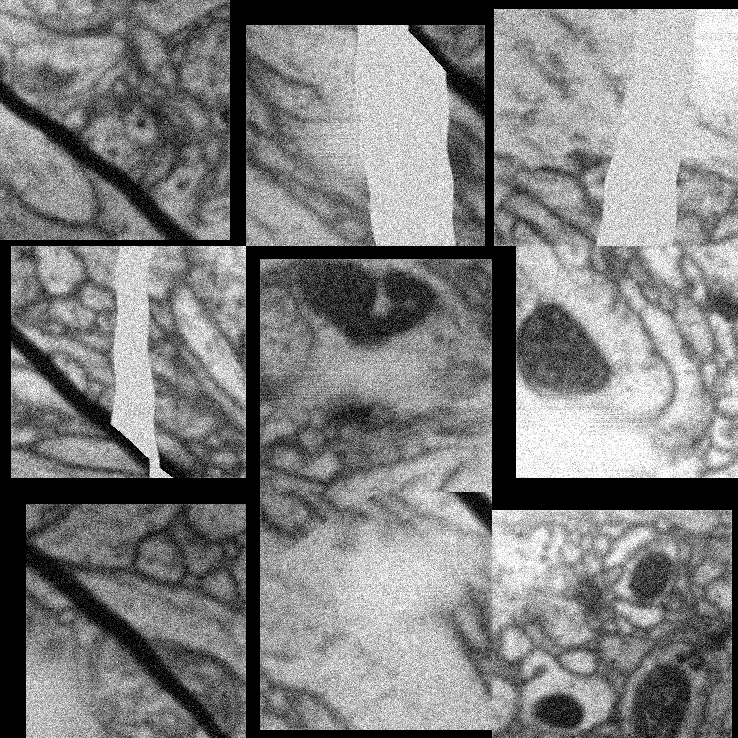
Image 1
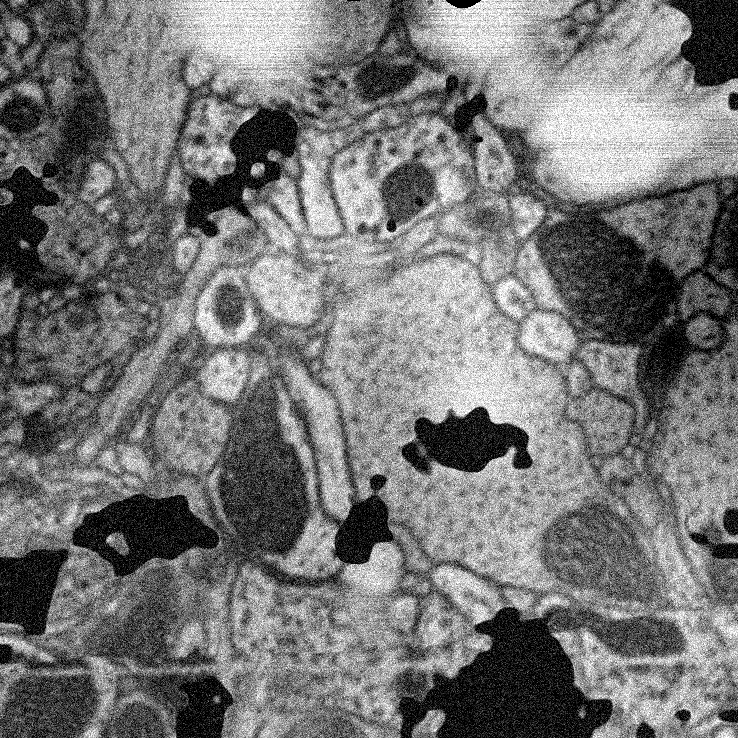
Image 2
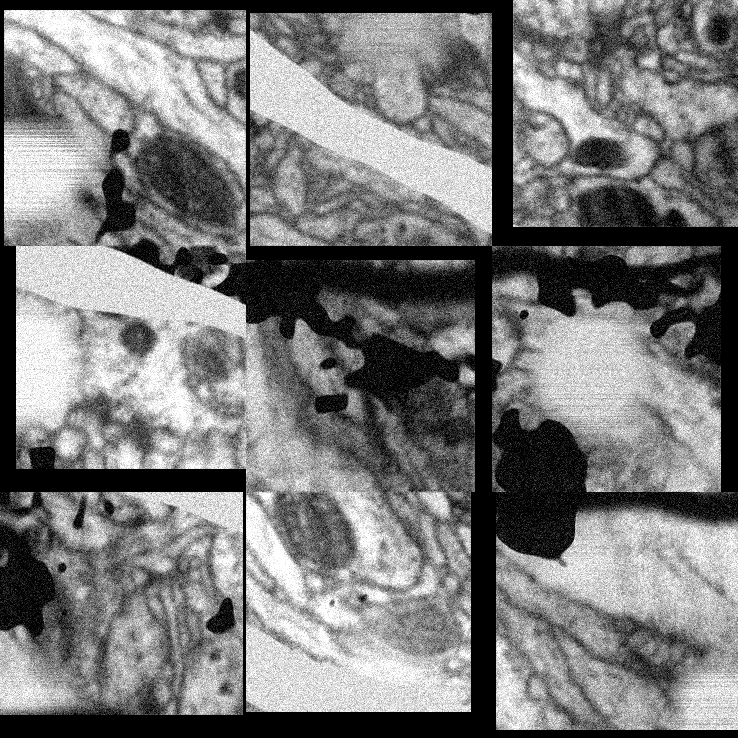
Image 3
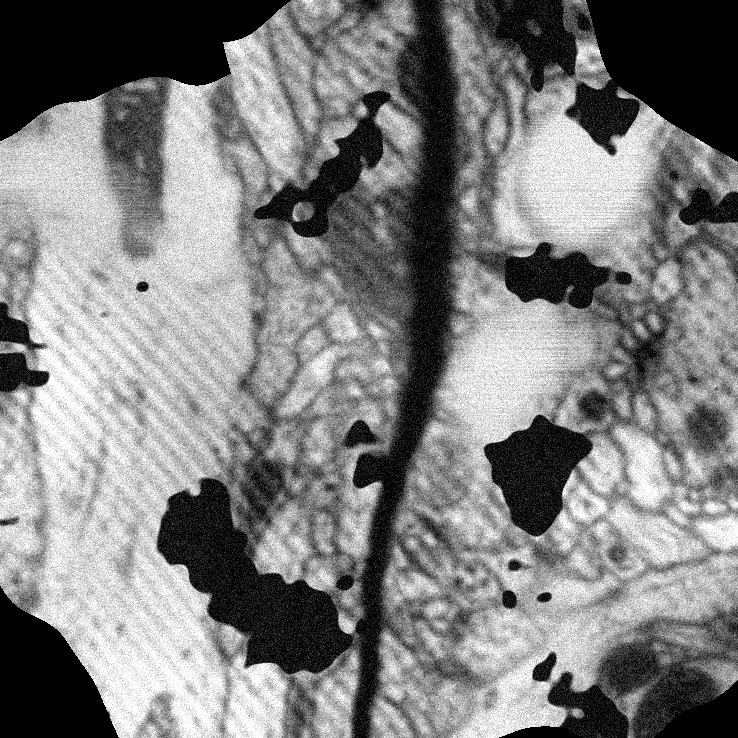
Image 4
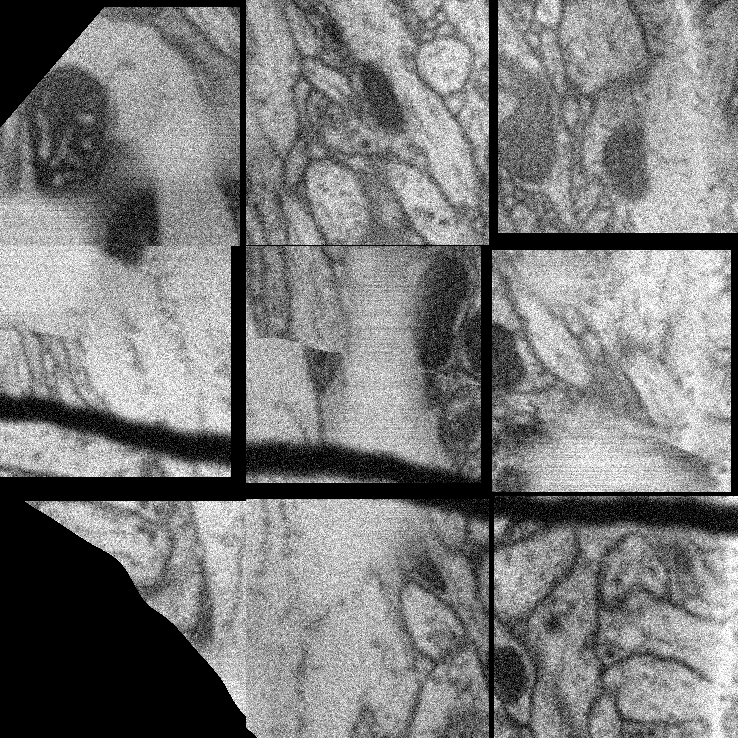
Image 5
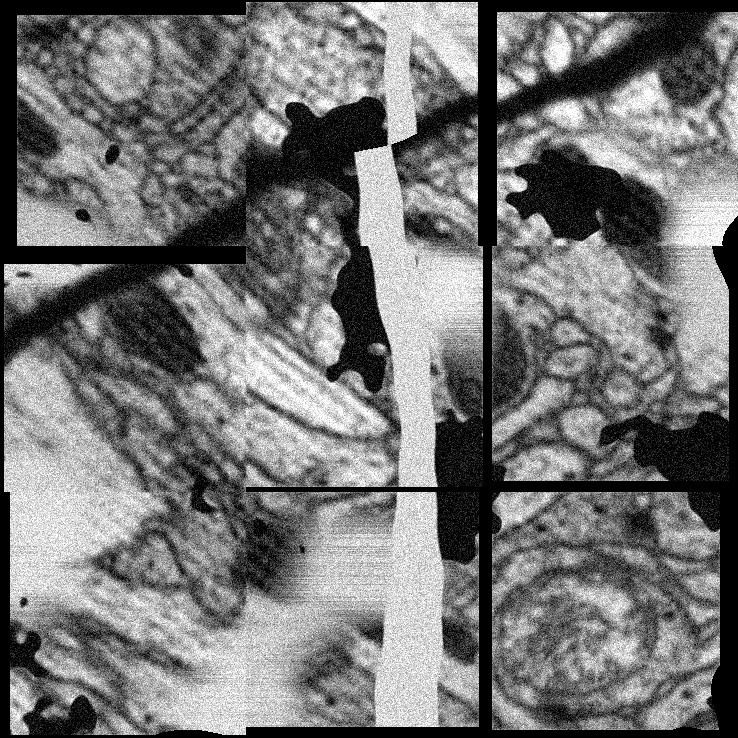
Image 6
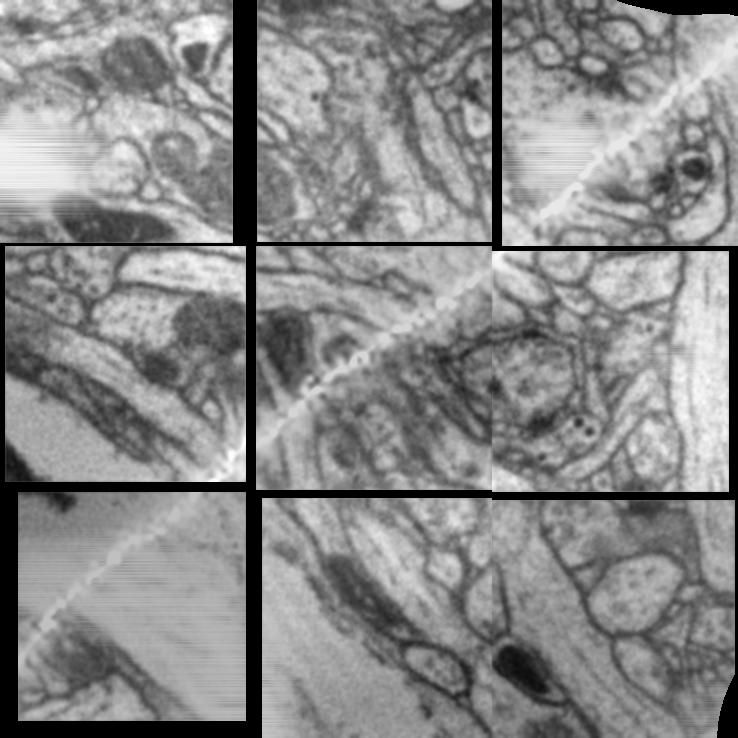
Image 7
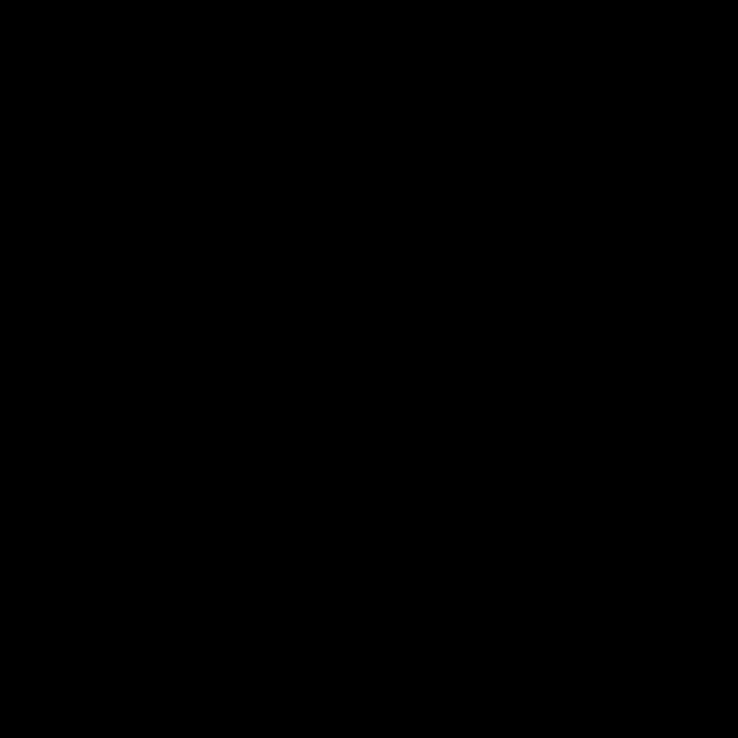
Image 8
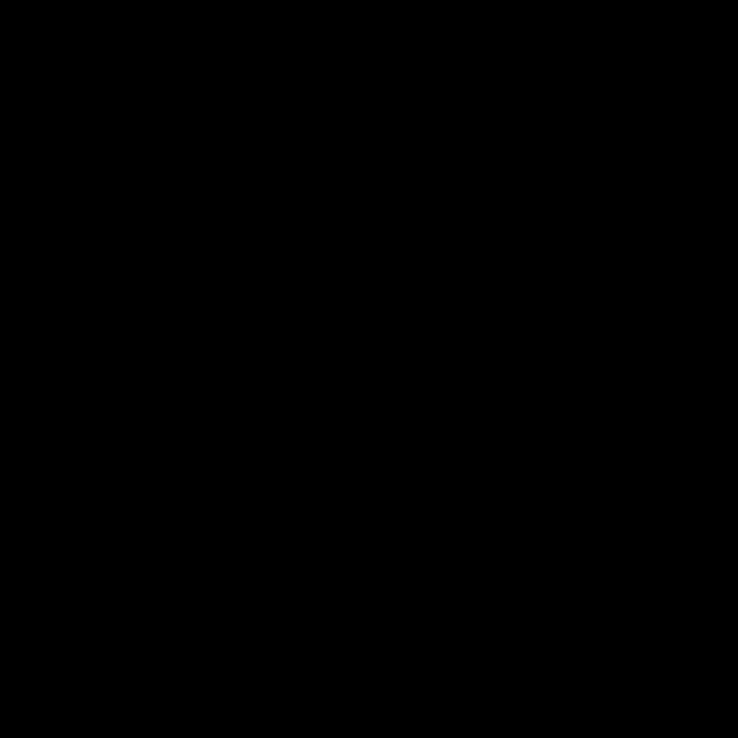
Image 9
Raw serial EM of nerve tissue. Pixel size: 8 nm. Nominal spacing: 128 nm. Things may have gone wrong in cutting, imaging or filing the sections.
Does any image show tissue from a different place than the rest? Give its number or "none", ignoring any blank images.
2

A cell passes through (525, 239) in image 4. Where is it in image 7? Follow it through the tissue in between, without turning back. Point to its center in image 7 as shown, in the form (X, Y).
(195, 95)

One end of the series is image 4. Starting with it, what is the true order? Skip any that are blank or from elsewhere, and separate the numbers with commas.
4, 7, 5, 1, 3, 6

